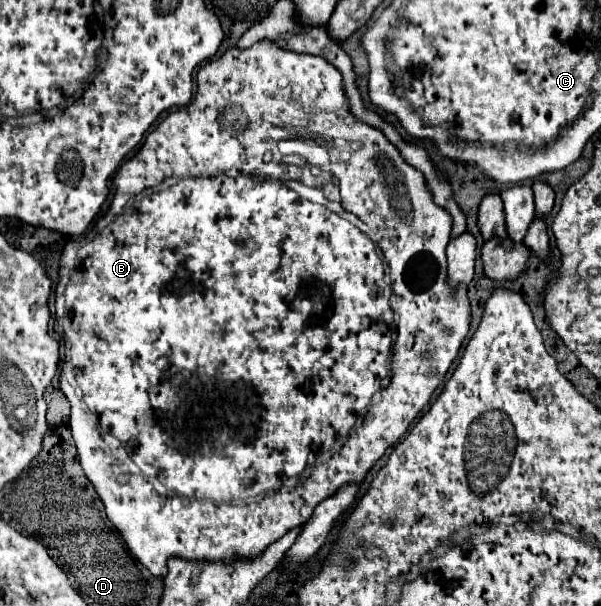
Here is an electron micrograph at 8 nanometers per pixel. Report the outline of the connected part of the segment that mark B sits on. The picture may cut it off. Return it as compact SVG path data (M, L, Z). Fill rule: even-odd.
M268 39L268 41L254 43L250 49L238 49L238 47L226 49L226 53L222 57L212 59L198 69L196 81L198 81L196 99L192 99L188 105L172 111L146 137L146 141L138 149L138 153L134 157L126 159L124 165L118 169L118 175L114 175L116 193L114 193L112 205L104 219L112 219L114 215L116 217L112 221L106 221L104 229L92 241L88 241L86 245L82 245L78 249L76 269L69 263L70 259L60 259L59 279L55 289L55 293L64 293L66 288L66 293L64 293L66 317L64 317L62 325L64 325L65 338L70 343L72 356L62 364L60 389L68 397L70 407L72 407L69 425L72 435L74 435L74 441L76 441L76 447L78 447L80 465L82 465L88 481L94 485L96 493L100 495L104 509L106 509L106 517L118 529L118 533L124 539L124 543L128 545L130 553L150 571L150 575L154 575L158 579L166 577L166 563L170 557L182 557L188 561L196 561L196 559L198 561L220 561L220 563L228 563L228 565L234 563L236 559L254 559L264 549L268 549L274 541L284 537L288 531L302 525L312 515L312 511L316 509L316 505L320 501L332 497L344 485L354 485L354 483L364 481L370 467L384 455L384 451L388 447L392 447L406 433L406 429L416 419L416 415L424 409L424 405L428 405L432 393L444 381L444 377L446 377L452 361L456 359L460 345L470 329L468 289L466 289L466 285L450 285L450 281L448 281L446 245L450 241L450 231L452 231L450 213L444 207L434 203L434 197L430 193L430 187L426 185L424 175L402 159L400 151L388 141L388 137L380 129L360 121L352 113L350 101L348 101L344 85L342 85L342 73L332 63L328 63L324 57L318 57L318 55L294 53L294 51L282 49L272 39ZM266 119L272 119L276 123L280 121L282 127L304 127L306 131L318 133L324 139L336 139L336 137L344 137L348 141L358 139L358 141L362 141L362 147L358 149L358 153L352 153L348 163L334 161L334 163L322 167L320 171L322 171L324 181L316 183L314 173L308 167L286 165L284 171L276 171L274 163L280 161L276 141L272 141L268 137L266 129L260 129L260 125ZM268 151L272 153L270 163L264 161L264 155ZM166 177L184 177L184 179L178 179L178 183L174 183L166 189L152 191L150 195L142 197L140 201L132 199L142 189L160 185ZM278 179L298 179L304 185L322 187L330 201L340 201L346 211L354 213L366 225L366 229L364 229L366 233L362 233L358 227L354 227L350 221L346 221L342 215L330 211L328 207L300 199L298 193L288 189ZM372 241L384 253L386 275L388 275L392 291L384 281L384 263L378 257L376 245ZM394 313L398 317L398 339L394 343L392 363L390 363L390 349L392 349L390 335L392 335ZM390 367L392 367L392 383L388 389L382 391L382 401L378 405L372 405L368 409L368 415L364 417L364 423L352 431L360 413L370 405L372 395L380 389L382 379L390 373ZM346 437L348 437L348 441L344 443L340 453L336 453L330 461L326 461L322 465L314 465L316 455L320 451L330 453L334 443L344 441ZM130 474L156 477L158 481L164 483L166 489L182 495L182 497L158 495L154 489L146 489L144 477L142 477L142 485L134 485L134 475ZM186 497L198 499L198 501L204 501L204 499L206 501L254 501L254 497L266 497L266 501L258 501L258 505L206 505L206 503L198 503L198 501L186 501Z

